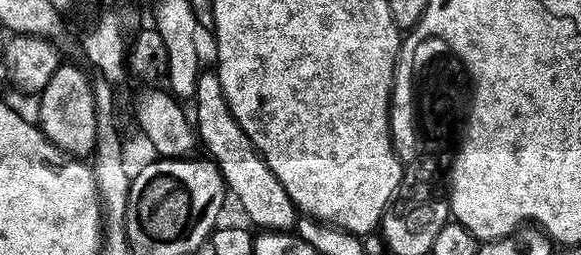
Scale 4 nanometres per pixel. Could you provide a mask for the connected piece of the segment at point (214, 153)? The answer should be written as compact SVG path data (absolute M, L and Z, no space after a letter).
M202 73L197 82L197 94L193 99L197 105L195 126L200 143L207 148L210 159L217 163L223 172L226 189L235 196L246 216L251 220L250 225L256 229L270 233L290 233L297 227L299 211L288 196L286 189L279 183L278 177L261 158L239 122L235 120L226 97L223 96L222 82L216 73Z

